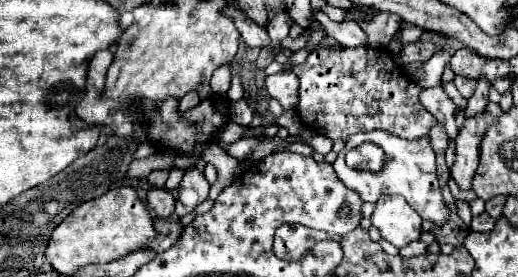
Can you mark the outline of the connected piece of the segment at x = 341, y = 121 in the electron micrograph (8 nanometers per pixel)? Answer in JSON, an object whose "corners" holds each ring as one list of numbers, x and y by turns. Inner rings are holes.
{"corners":[[369,46,315,50,293,72,299,78,299,102,295,110,301,122,331,140,347,140,351,134,371,130,385,130,407,140,423,138,437,124,419,102,423,88,409,80,387,50]]}

